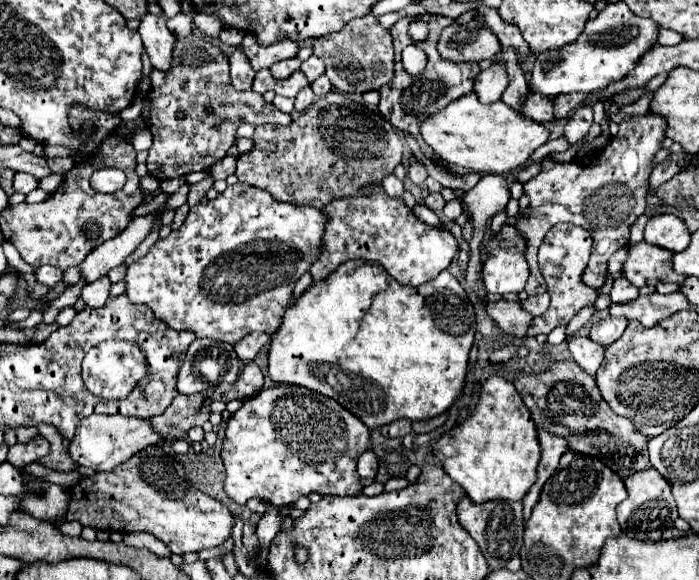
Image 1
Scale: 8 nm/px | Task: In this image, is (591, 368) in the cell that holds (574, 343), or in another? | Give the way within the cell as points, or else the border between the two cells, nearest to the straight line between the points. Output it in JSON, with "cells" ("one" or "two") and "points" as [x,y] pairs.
{"cells":"one","points":[[585,362]]}

